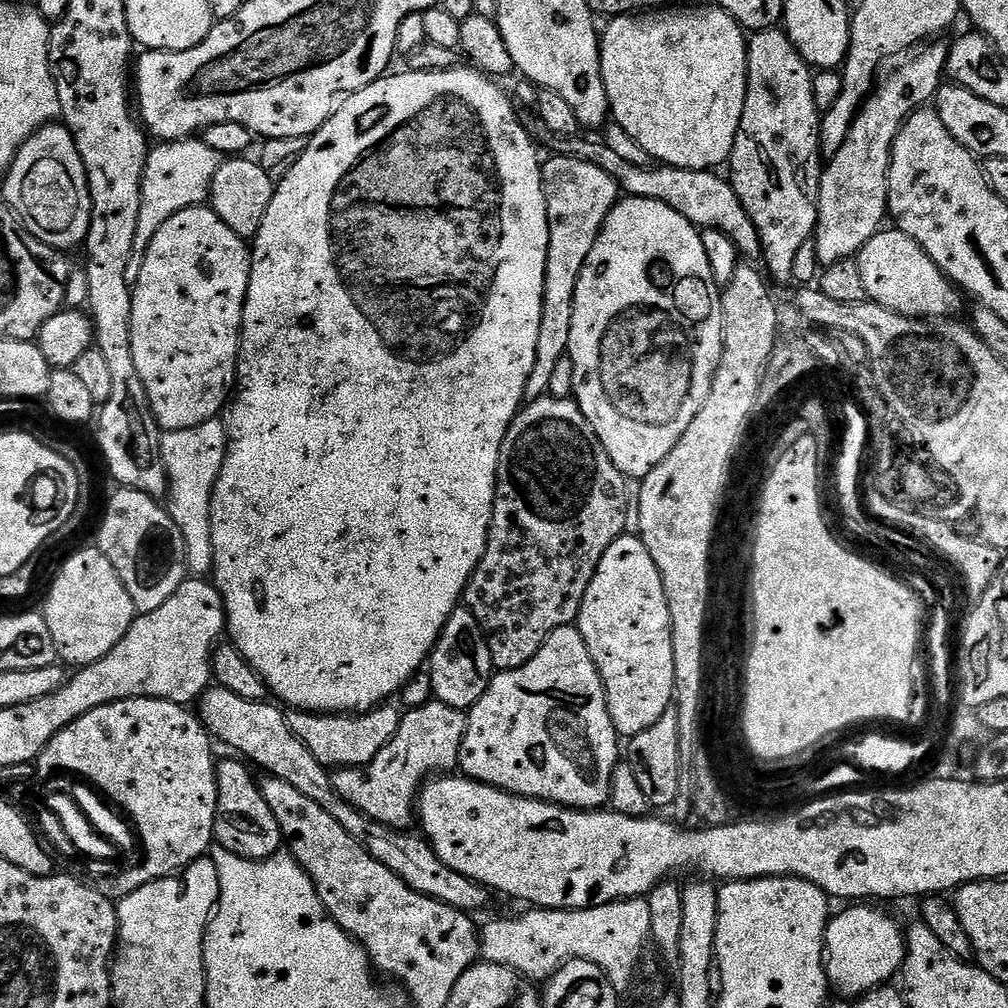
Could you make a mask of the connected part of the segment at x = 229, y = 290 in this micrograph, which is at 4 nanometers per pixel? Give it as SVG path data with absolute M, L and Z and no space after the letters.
M197 206L195 208L187 208L178 214L174 214L174 218L170 218L161 226L158 230L158 234L154 234L150 246L143 254L144 261L140 263L140 272L134 277L134 287L132 290L132 349L134 350L134 367L138 369L138 378L142 378L142 386L146 386L146 398L150 402L152 412L156 415L156 425L164 432L190 430L194 426L202 426L202 422L217 419L217 417L221 415L220 411L222 411L223 408L225 411L226 405L229 403L230 397L233 395L236 387L236 362L240 354L240 323L244 317L244 303L246 302L248 283L250 282L250 274L252 273L252 253L250 251L250 244L245 237L234 234L234 230L230 230L230 226L226 226L226 222L222 222L222 218L218 218L218 214L212 211L211 207Z

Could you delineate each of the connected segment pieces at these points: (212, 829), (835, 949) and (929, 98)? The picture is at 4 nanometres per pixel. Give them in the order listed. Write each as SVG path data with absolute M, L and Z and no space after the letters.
M143 696L133 700L115 700L112 704L98 706L63 728L40 752L38 767L44 772L49 769L85 772L102 784L118 803L128 804L142 848L144 844L142 859L148 864L144 872L136 872L136 876L124 876L124 888L133 892L151 880L171 876L190 866L195 860L209 855L216 834L218 806L218 760L217 757L212 757L212 744L214 745L213 737L201 724L195 711L169 700Z
M848 906L845 912L831 917L824 932L824 973L828 976L828 986L840 996L859 998L875 988L887 985L888 980L897 975L904 966L904 932L884 912L872 906Z
M932 42L921 47L915 53L917 56L913 60L906 61L897 72L890 73L885 80L883 77L875 85L874 90L857 112L850 126L850 134L846 142L842 142L842 150L838 150L838 154L831 156L823 165L818 194L818 218L814 233L816 256L820 259L821 265L827 266L834 262L853 259L860 253L862 246L866 246L866 242L870 242L870 238L874 238L874 234L881 231L883 224L880 223L888 216L888 171L892 161L892 144L910 113L935 101L936 91L946 76L949 45L936 43L940 42Z

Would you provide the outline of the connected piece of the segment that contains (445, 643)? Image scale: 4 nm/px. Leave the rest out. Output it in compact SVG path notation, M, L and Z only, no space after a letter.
M466 606L454 609L432 655L428 657L426 671L430 674L432 695L446 706L454 706L459 712L467 713L478 698L486 694L494 675L490 646L478 626L478 618Z

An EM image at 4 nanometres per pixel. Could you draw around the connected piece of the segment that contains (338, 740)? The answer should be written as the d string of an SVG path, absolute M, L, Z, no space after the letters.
M385 702L359 714L292 710L287 713L287 718L293 734L306 742L306 750L310 750L310 754L314 754L314 758L318 758L324 768L339 770L365 768L371 760L378 758L378 754L394 738L394 734L398 734L401 715L401 709L395 703Z

